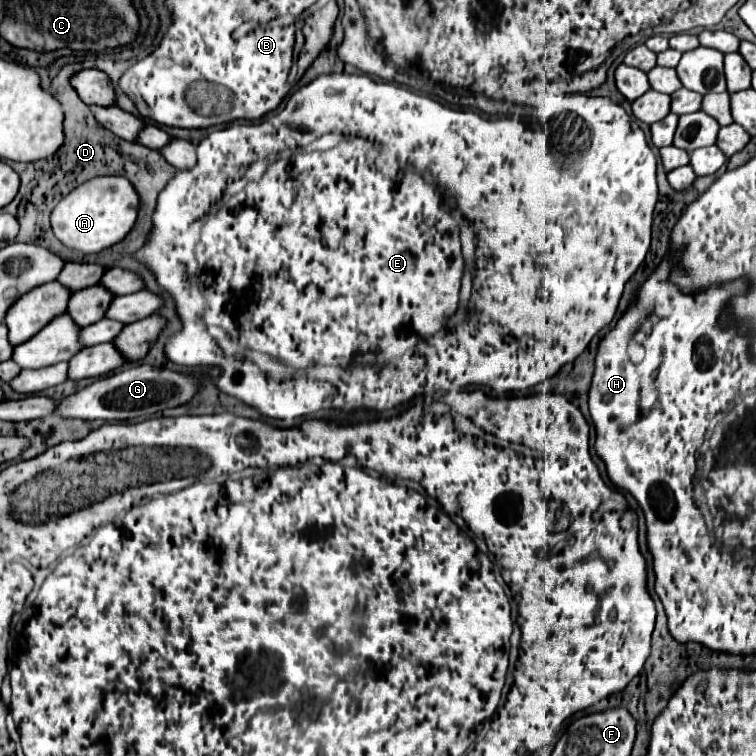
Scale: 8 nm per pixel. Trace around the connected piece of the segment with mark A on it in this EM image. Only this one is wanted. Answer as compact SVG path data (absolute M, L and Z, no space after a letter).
M101 176L71 190L51 212L51 228L59 242L83 254L97 254L121 242L137 220L139 196L121 176Z

